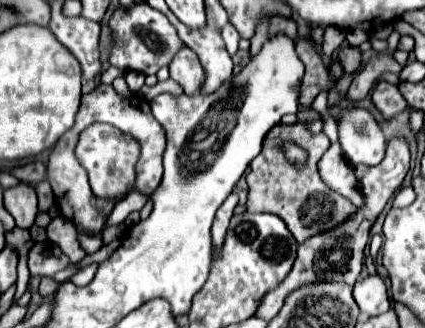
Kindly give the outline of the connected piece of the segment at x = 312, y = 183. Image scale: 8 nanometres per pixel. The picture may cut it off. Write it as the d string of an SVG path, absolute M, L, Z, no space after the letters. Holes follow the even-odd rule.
M304 108L298 112L298 122L294 126L284 126L284 124L274 126L266 134L264 148L250 162L250 172L246 174L246 182L250 188L248 212L270 212L270 214L280 216L298 242L304 242L306 238L310 238L318 232L324 232L324 230L338 226L356 210L356 206L348 198L344 198L342 194L328 188L318 174L318 160L330 148L330 140L324 134L312 134L308 130L308 124L312 120L318 120L318 118L320 118L320 114L316 110ZM284 140L300 144L302 148L308 150L308 164L304 170L298 172L296 168L292 168L286 162L284 154L280 152L280 144Z

